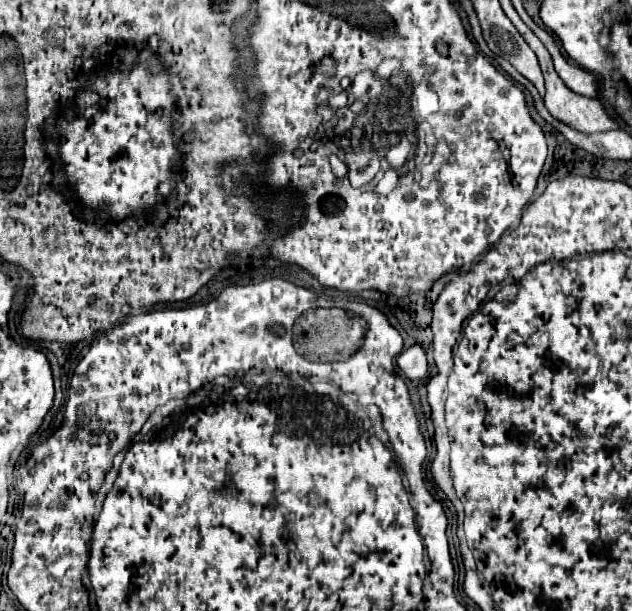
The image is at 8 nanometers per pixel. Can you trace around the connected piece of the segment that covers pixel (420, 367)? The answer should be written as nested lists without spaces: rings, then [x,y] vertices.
[[[412,345],[398,355],[398,367],[408,379],[424,379],[428,373],[426,351],[420,345]]]

